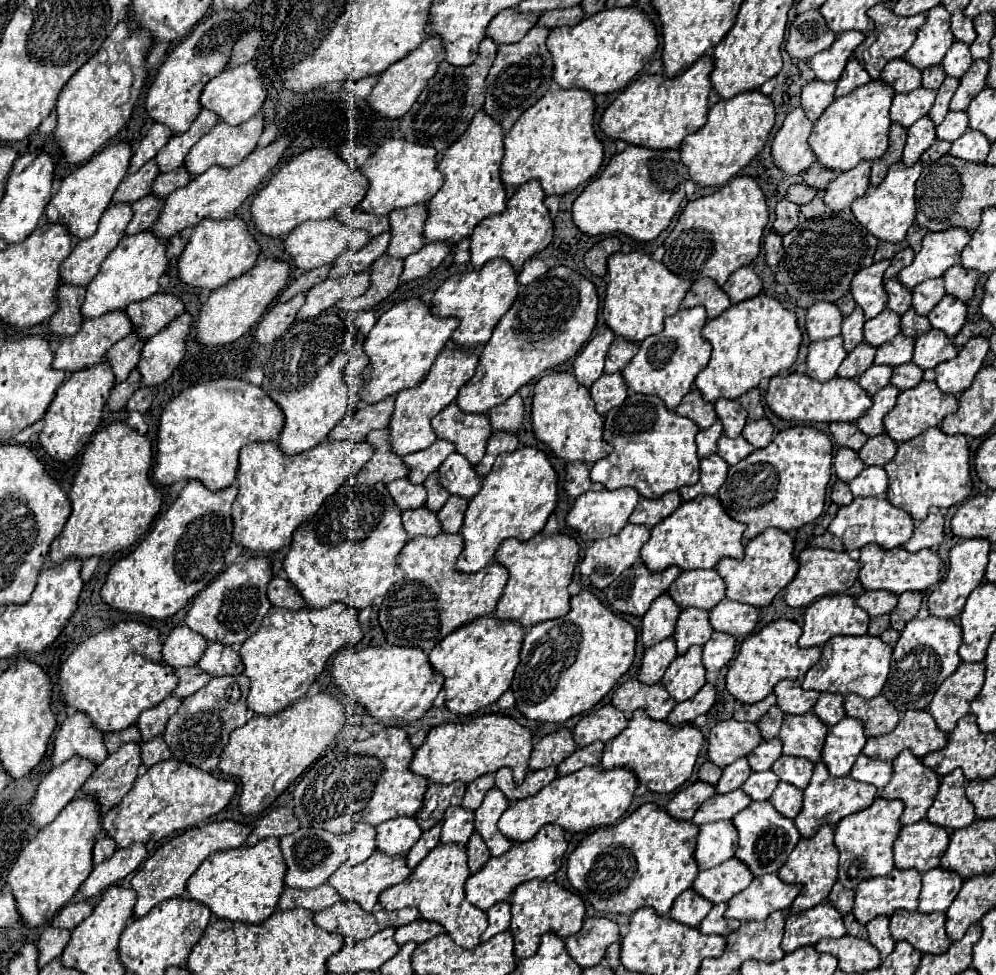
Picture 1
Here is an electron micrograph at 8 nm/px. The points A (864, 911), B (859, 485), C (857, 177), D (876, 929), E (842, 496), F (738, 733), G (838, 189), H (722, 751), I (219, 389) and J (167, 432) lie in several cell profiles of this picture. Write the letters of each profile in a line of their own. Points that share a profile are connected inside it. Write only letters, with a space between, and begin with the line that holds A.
A
B
C G
D
E
F H
I J

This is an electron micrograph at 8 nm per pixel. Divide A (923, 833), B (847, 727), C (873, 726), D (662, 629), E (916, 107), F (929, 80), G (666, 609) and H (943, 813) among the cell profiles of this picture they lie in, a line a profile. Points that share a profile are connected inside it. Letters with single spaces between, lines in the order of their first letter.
A
B
C
D G
E
F
H

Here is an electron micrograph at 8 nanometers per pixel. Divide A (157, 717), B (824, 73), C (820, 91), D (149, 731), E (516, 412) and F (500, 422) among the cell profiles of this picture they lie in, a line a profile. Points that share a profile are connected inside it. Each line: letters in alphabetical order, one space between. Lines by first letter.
A D
B
C
E F

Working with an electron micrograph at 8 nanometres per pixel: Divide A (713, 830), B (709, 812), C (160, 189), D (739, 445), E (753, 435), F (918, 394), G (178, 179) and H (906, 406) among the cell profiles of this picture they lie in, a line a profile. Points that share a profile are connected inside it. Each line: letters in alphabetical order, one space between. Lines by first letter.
A
B
C G
D
E
F H

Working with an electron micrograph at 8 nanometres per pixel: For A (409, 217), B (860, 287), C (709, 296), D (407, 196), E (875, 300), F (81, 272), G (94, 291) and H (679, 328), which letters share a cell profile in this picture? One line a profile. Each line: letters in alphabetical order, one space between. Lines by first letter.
A
B E
C
D
F
G
H

